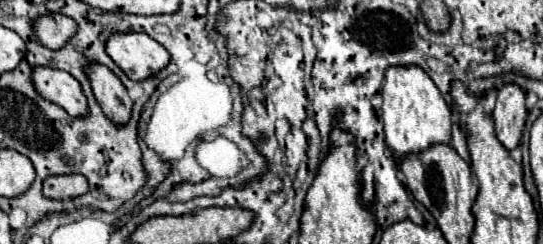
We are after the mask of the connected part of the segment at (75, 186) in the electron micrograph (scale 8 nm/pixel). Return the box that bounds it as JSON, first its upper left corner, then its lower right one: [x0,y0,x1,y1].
[43,174,89,200]

